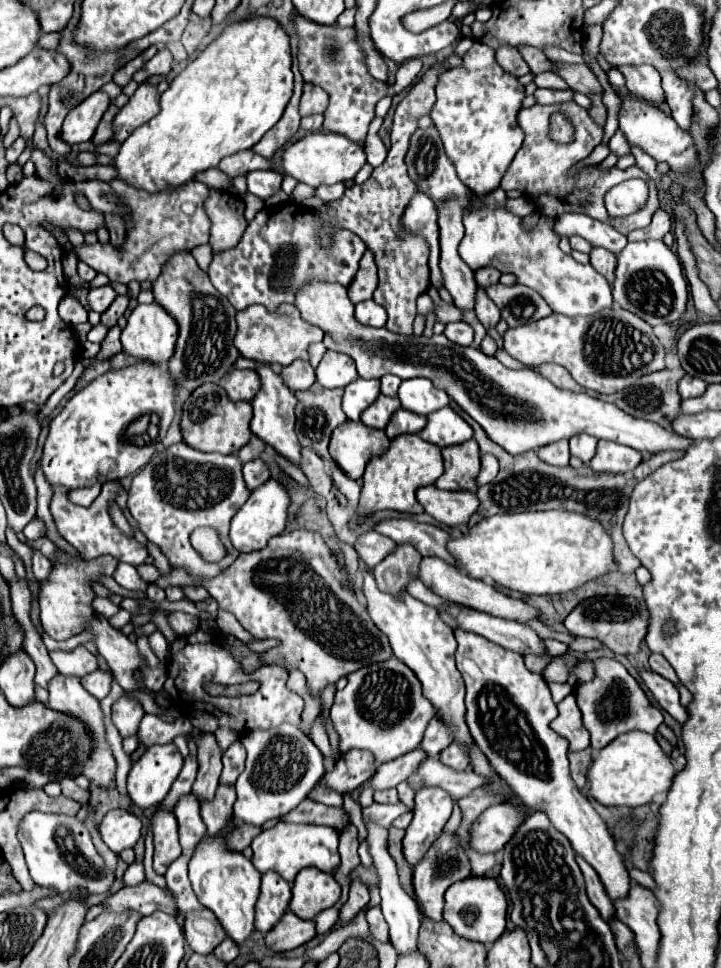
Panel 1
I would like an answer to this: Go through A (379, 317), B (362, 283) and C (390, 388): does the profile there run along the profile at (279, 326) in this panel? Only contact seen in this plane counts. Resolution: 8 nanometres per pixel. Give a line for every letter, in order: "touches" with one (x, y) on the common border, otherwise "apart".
A: apart
B: apart
C: apart

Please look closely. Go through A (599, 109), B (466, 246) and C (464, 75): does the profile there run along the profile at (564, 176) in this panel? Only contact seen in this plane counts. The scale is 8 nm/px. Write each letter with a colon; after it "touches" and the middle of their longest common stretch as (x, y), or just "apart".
A: touches (595, 120)
B: touches (547, 216)
C: touches (518, 149)

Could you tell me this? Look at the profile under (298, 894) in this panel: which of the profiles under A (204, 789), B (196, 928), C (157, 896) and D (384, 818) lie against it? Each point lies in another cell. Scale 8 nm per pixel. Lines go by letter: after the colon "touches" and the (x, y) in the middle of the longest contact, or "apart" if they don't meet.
A: apart
B: apart
C: apart
D: apart

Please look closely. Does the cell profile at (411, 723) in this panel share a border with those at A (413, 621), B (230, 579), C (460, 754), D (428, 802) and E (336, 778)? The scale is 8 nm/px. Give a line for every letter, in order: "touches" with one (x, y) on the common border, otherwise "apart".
A: touches (419, 681)
B: touches (368, 664)
C: apart
D: apart
E: touches (363, 749)

